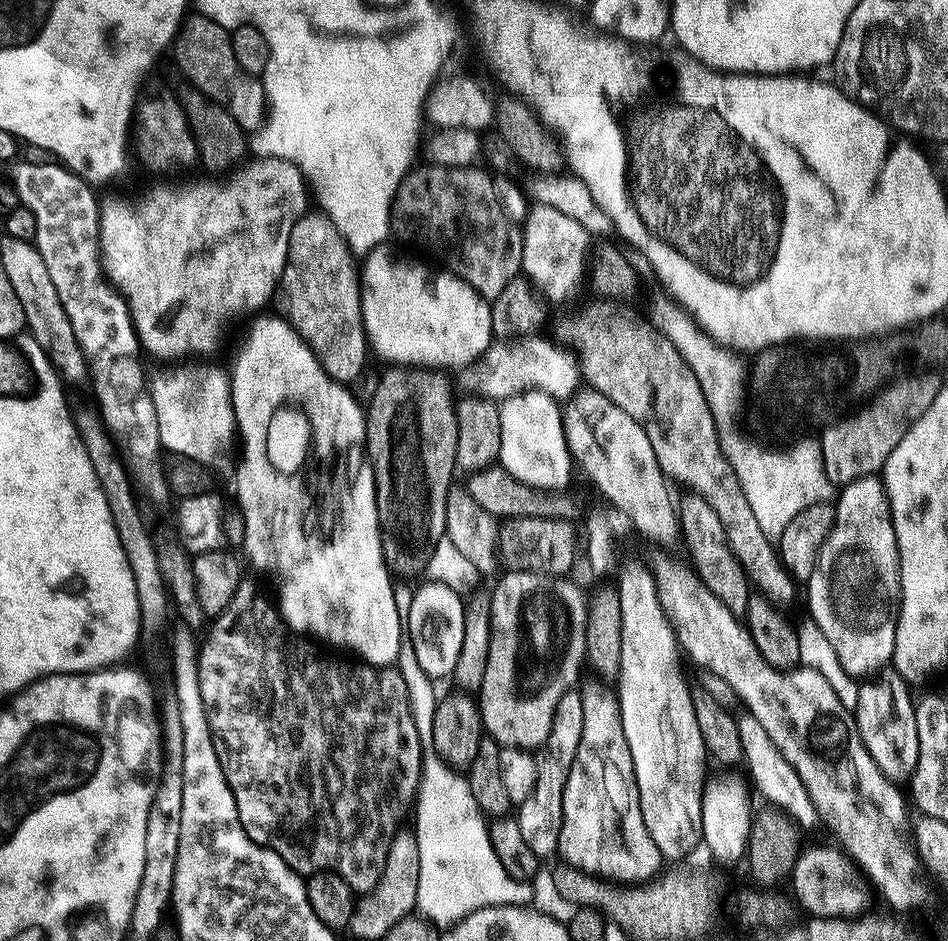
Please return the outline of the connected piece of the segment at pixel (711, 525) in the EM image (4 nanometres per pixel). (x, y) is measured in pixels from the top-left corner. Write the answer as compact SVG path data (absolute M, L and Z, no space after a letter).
M688 494L684 501L679 501L678 519L680 521L682 548L684 544L689 558L692 559L693 565L691 564L691 567L694 569L695 577L697 574L701 580L699 580L699 583L701 585L712 584L711 595L716 596L718 602L722 602L722 606L726 606L737 614L747 613L750 599L750 591L748 592L750 581L741 565L733 558L718 514L714 514L714 510L703 498L695 494Z

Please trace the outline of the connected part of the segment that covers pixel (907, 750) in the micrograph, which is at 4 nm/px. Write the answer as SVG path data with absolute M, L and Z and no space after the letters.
M884 670L877 680L868 678L863 681L860 693L856 696L856 728L860 731L860 740L868 751L868 756L877 765L879 771L884 772L893 782L907 781L913 768L916 767L918 758L918 726L916 725L916 704L910 691L908 681L901 678L894 670Z

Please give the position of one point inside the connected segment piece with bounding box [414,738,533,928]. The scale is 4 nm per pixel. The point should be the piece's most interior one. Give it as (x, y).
(459, 872)

